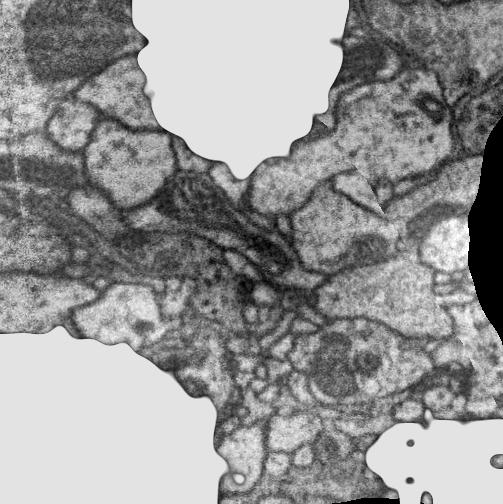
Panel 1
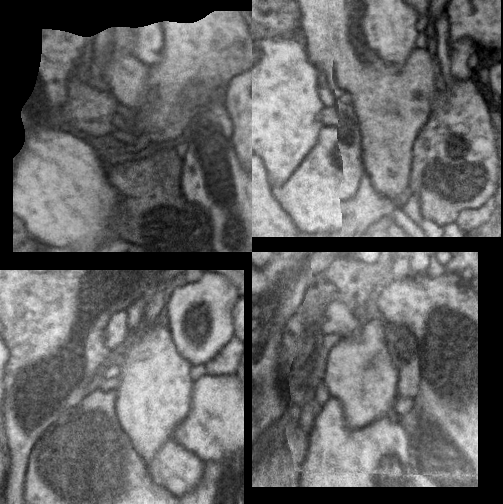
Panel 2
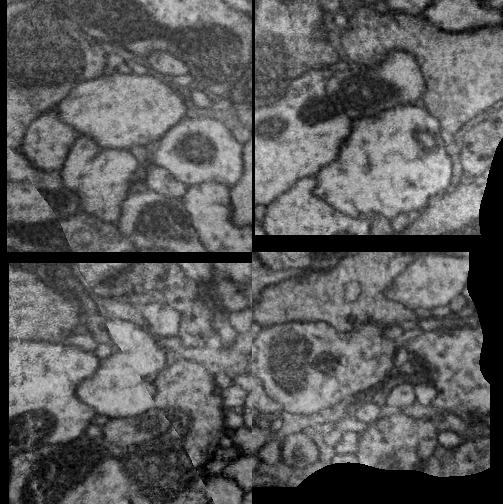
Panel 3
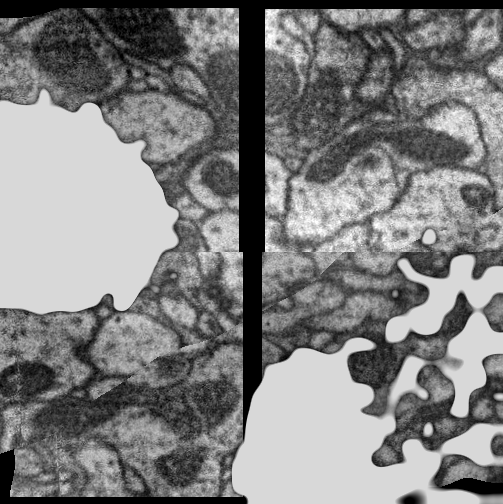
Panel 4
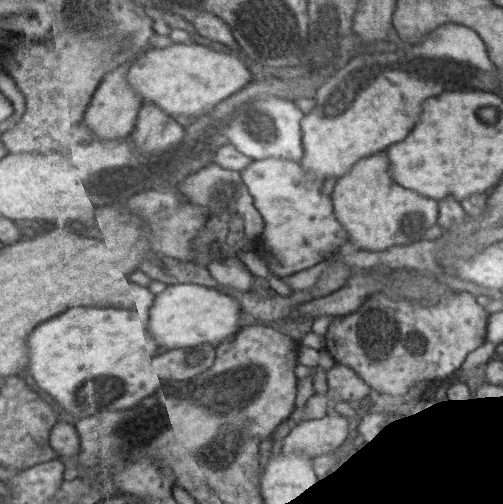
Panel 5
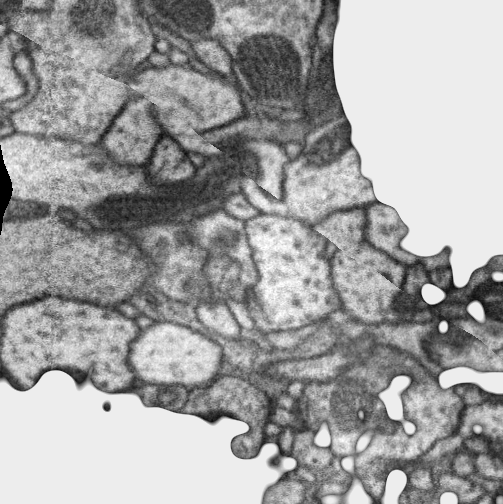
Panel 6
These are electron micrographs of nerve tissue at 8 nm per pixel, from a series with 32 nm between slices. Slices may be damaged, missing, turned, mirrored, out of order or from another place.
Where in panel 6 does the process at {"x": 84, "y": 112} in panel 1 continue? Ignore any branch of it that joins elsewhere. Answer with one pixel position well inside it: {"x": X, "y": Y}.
{"x": 135, "y": 133}

